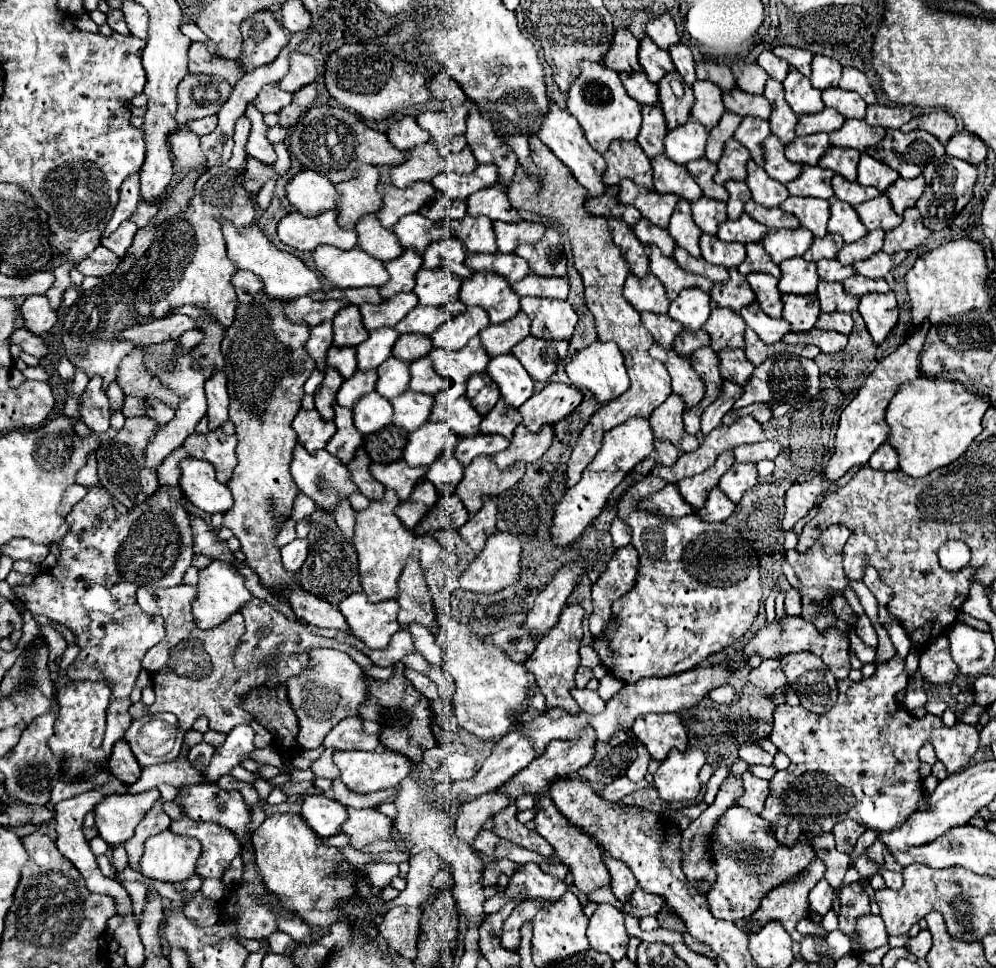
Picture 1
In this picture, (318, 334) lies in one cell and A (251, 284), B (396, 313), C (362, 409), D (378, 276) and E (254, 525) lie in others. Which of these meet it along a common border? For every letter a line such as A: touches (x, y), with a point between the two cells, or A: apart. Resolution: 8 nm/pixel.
A: apart
B: apart
C: apart
D: apart
E: touches (307, 351)

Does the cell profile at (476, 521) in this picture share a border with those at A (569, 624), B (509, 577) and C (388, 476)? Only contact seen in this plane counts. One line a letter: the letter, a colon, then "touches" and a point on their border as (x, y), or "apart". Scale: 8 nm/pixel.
A: apart
B: touches (486, 542)
C: apart

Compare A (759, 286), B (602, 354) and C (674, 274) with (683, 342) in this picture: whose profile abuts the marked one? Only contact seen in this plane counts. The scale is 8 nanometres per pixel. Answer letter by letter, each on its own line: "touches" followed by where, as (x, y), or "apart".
A: apart
B: apart
C: apart

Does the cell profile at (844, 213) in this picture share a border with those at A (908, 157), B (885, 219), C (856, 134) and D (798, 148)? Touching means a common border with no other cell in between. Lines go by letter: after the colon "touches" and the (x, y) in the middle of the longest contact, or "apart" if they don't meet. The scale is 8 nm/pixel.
A: apart
B: touches (860, 219)
C: apart
D: apart

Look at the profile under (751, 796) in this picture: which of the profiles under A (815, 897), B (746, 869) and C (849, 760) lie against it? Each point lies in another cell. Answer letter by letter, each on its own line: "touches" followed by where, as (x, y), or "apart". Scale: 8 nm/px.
A: apart
B: touches (748, 809)
C: touches (766, 798)

